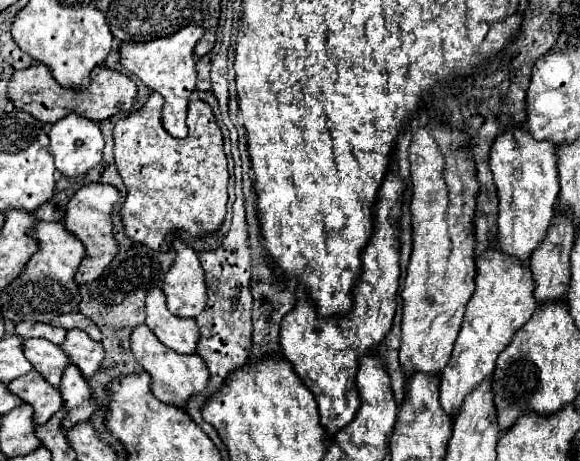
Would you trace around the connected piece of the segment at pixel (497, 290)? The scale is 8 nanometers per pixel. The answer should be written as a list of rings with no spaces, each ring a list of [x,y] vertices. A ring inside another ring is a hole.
[[[499,247],[487,249],[477,257],[475,283],[477,289],[465,309],[455,349],[441,373],[441,405],[451,415],[455,415],[463,405],[463,399],[493,373],[497,355],[509,345],[515,331],[527,323],[537,309],[537,301],[533,297],[535,281],[529,267],[517,257],[503,253]]]

